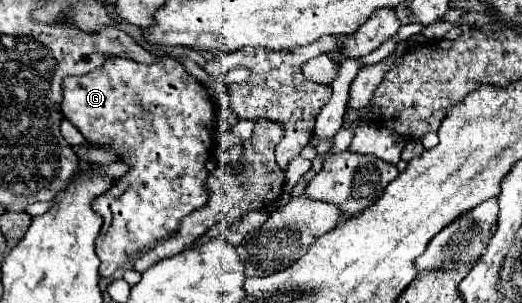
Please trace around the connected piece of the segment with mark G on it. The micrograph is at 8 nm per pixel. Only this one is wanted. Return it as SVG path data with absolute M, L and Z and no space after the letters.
M108 57L98 69L86 75L68 75L62 83L60 109L64 119L78 127L88 143L122 153L122 161L130 165L130 173L118 179L110 191L92 203L92 209L104 219L96 239L100 275L110 277L128 259L136 257L140 249L150 249L154 243L172 237L180 221L208 201L208 191L204 187L208 171L204 169L204 163L216 149L216 135L222 131L222 123L218 121L210 93L170 57L160 57L152 65L142 65L128 57Z

